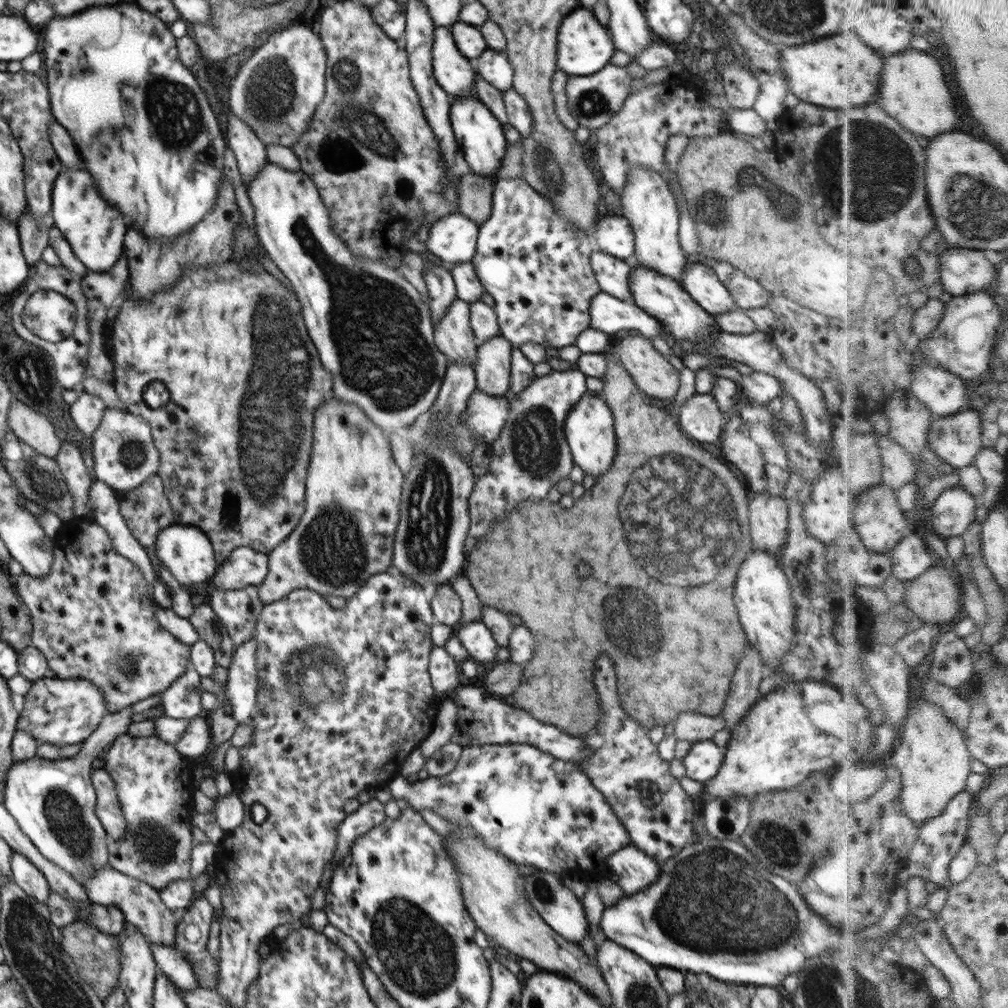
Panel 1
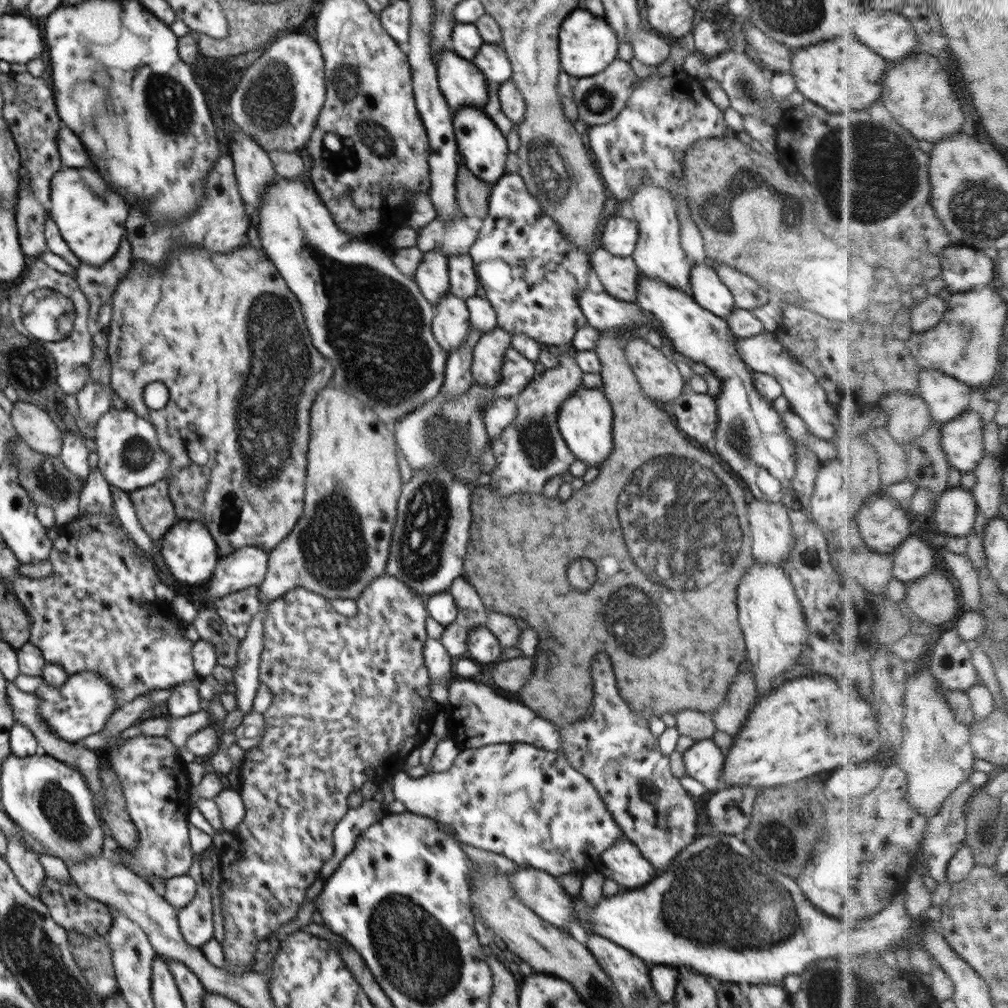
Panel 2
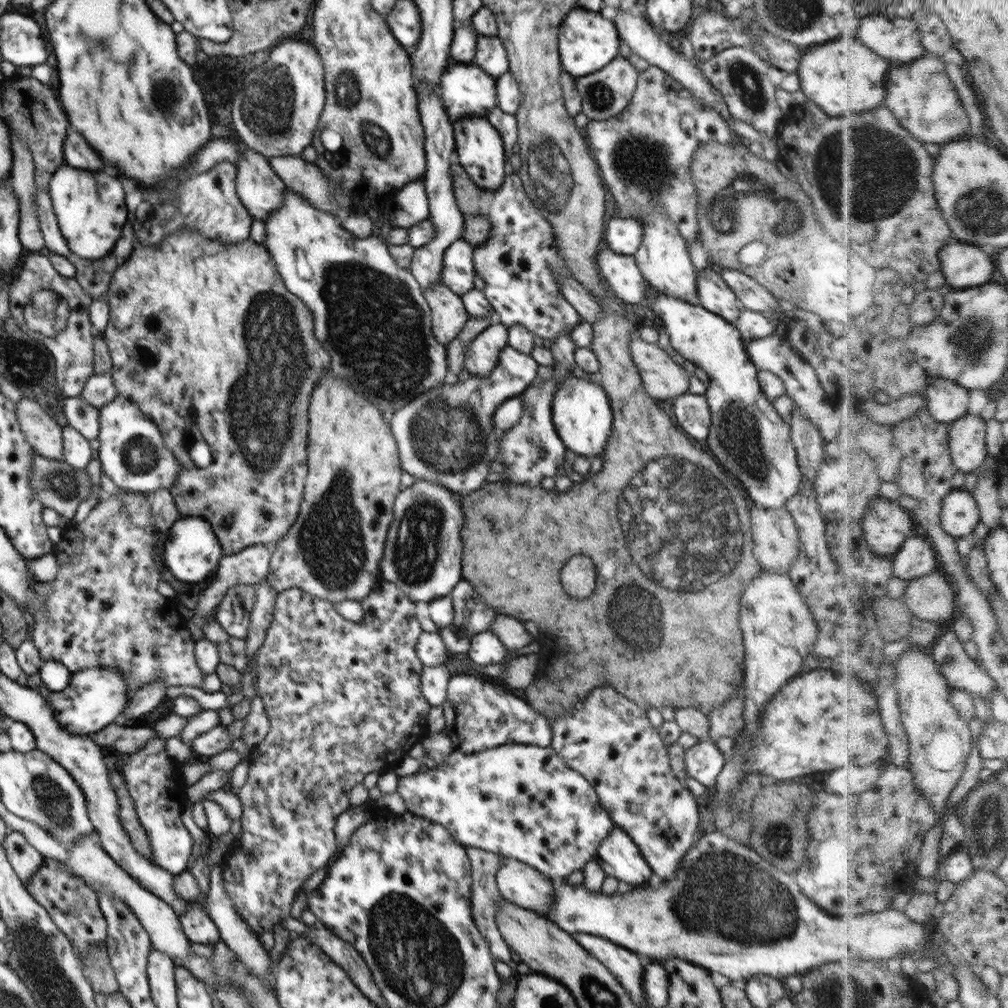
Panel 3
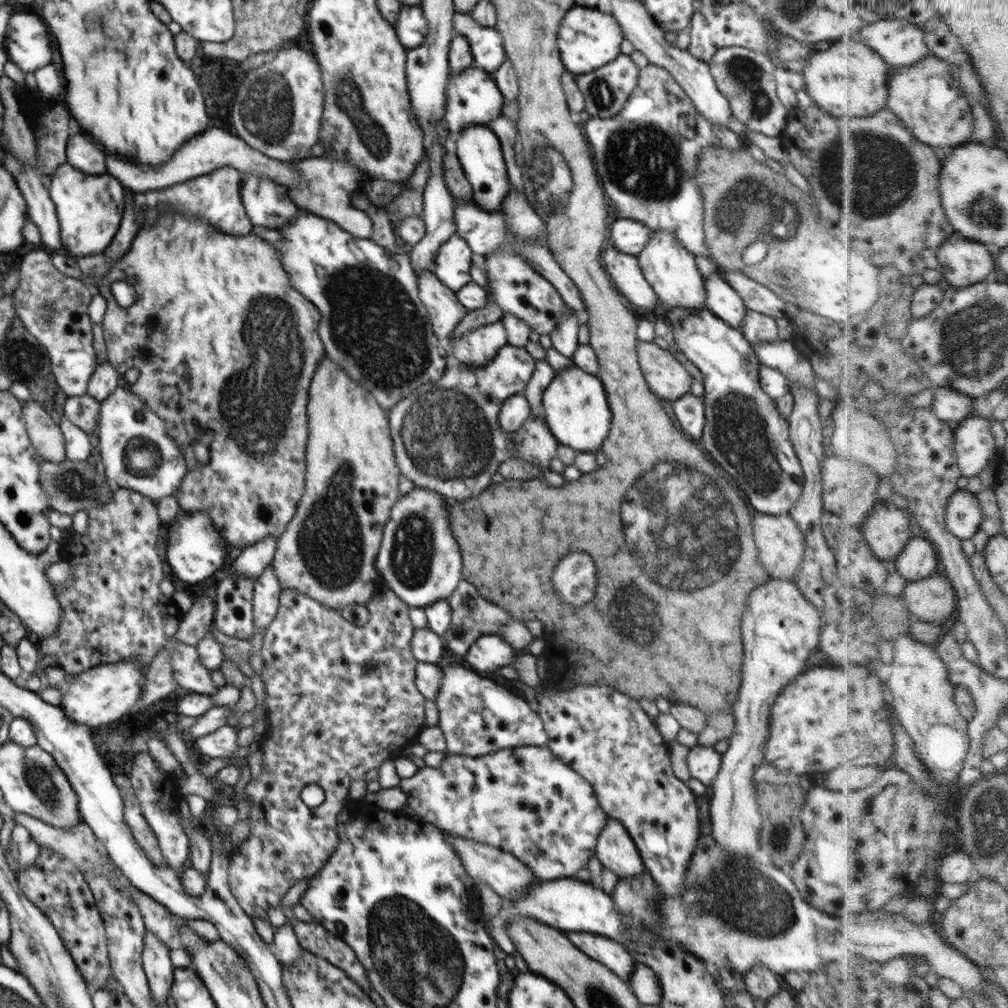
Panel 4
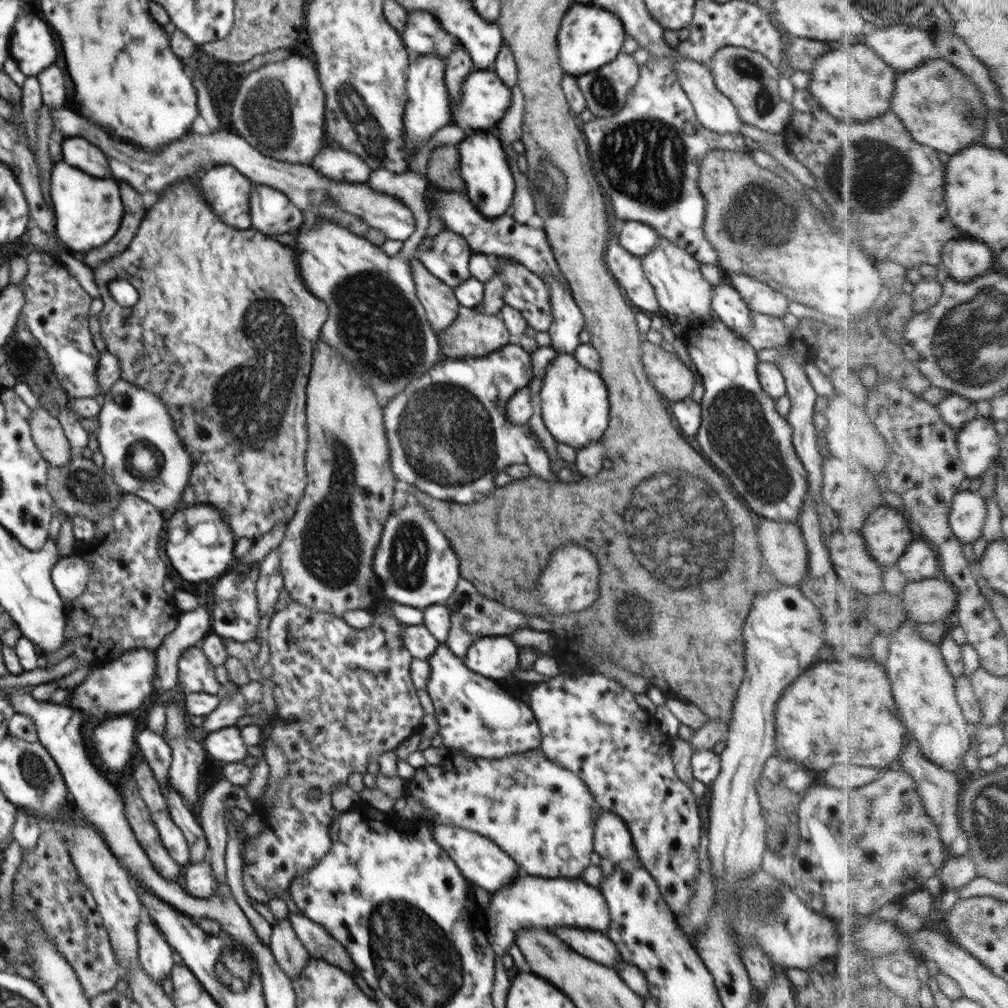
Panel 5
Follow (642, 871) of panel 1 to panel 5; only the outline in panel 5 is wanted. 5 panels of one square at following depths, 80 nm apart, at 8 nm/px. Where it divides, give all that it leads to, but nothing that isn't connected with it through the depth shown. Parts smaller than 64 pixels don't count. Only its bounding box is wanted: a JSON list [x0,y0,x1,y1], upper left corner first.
[593,809,636,866]

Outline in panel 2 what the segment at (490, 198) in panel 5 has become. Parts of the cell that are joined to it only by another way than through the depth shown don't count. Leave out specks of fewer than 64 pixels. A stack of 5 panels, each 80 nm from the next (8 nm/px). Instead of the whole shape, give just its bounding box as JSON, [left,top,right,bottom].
[453,106,509,185]

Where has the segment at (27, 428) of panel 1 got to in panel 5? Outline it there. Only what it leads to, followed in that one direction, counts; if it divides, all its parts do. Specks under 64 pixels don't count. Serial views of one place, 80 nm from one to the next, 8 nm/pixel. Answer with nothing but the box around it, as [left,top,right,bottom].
[29,406,74,466]

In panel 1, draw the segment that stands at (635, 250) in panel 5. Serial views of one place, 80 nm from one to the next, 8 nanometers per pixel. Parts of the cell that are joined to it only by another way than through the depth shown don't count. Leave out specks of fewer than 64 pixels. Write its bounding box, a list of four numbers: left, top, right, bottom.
[593,212,635,259]

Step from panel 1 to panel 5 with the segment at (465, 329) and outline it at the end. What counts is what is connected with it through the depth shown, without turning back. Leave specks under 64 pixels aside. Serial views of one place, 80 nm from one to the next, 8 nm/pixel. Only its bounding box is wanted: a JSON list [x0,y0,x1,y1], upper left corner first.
[410,256,461,332]

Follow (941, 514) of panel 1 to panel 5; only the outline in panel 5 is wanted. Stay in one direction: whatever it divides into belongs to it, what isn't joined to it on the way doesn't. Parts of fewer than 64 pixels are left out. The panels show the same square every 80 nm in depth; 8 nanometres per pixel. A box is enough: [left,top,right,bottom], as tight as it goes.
[951,488,989,543]

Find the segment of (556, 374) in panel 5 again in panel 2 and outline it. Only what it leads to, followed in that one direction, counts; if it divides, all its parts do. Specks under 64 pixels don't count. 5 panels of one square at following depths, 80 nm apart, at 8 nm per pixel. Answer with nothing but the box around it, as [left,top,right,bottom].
[557,386,613,468]

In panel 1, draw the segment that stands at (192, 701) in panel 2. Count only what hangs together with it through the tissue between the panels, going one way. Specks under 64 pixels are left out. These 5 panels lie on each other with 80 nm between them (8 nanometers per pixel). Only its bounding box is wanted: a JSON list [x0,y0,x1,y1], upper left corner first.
[161,665,204,718]

